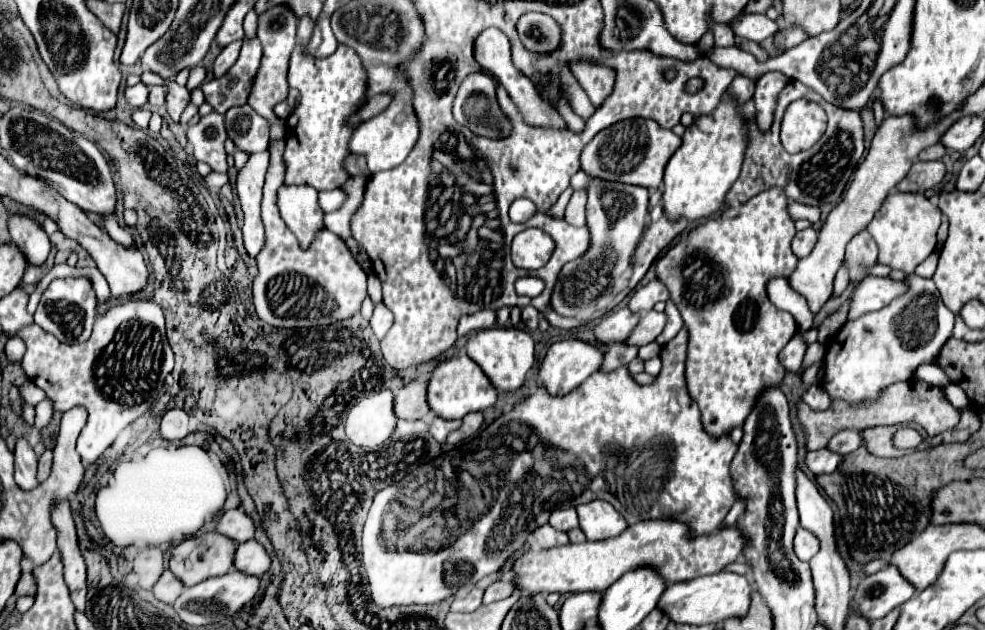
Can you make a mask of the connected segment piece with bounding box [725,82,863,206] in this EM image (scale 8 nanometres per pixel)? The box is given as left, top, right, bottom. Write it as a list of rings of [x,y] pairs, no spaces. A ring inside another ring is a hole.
[[[789,82],[789,86],[781,92],[779,106],[775,112],[775,122],[767,134],[761,134],[759,128],[755,126],[755,106],[753,100],[743,104],[743,114],[749,122],[749,150],[745,154],[745,162],[741,168],[741,174],[737,182],[729,188],[729,194],[725,196],[727,204],[743,204],[749,198],[757,196],[763,190],[769,190],[773,186],[779,186],[785,190],[785,194],[793,202],[809,204],[809,206],[823,206],[827,202],[839,202],[841,194],[849,182],[849,176],[857,168],[857,164],[863,158],[863,120],[859,110],[841,110],[841,106],[833,106],[831,102],[825,102],[815,90],[809,90],[801,82]],[[799,98],[807,98],[813,102],[819,102],[827,116],[829,116],[829,126],[821,140],[811,146],[811,150],[799,152],[799,154],[789,154],[781,146],[779,140],[779,128],[781,128],[781,118],[787,110],[787,106]]]

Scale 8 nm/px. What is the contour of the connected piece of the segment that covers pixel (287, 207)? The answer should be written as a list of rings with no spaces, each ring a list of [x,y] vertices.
[[[281,186],[277,190],[277,208],[301,246],[309,246],[315,232],[323,228],[323,210],[317,204],[313,186]]]

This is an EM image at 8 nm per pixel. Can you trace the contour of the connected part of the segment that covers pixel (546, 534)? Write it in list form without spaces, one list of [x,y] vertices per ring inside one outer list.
[[[543,524],[543,526],[535,528],[533,530],[533,538],[537,540],[539,548],[551,548],[551,546],[561,546],[561,544],[569,542],[565,532],[553,530],[553,526],[549,526],[549,524]]]

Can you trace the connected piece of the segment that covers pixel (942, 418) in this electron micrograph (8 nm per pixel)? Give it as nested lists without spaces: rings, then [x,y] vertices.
[[[909,380],[887,386],[885,394],[881,394],[877,402],[861,402],[861,406],[857,408],[849,406],[849,402],[833,400],[833,404],[825,412],[813,412],[805,402],[797,402],[797,420],[805,430],[805,448],[819,450],[827,446],[831,436],[835,436],[845,428],[861,432],[865,428],[883,426],[883,424],[905,424],[909,420],[921,424],[929,436],[935,436],[945,430],[953,430],[953,426],[959,422],[959,412],[943,398],[939,386],[923,384],[921,380]]]

